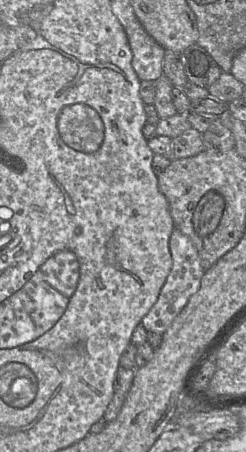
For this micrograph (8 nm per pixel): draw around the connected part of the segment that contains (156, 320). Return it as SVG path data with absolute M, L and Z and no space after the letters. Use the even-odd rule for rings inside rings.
M177 228L173 229L170 236L169 249L172 256L171 270L156 303L141 320L146 331L159 334L163 334L169 328L176 316L186 306L190 297L198 291L202 276L205 273L195 245L188 236Z

